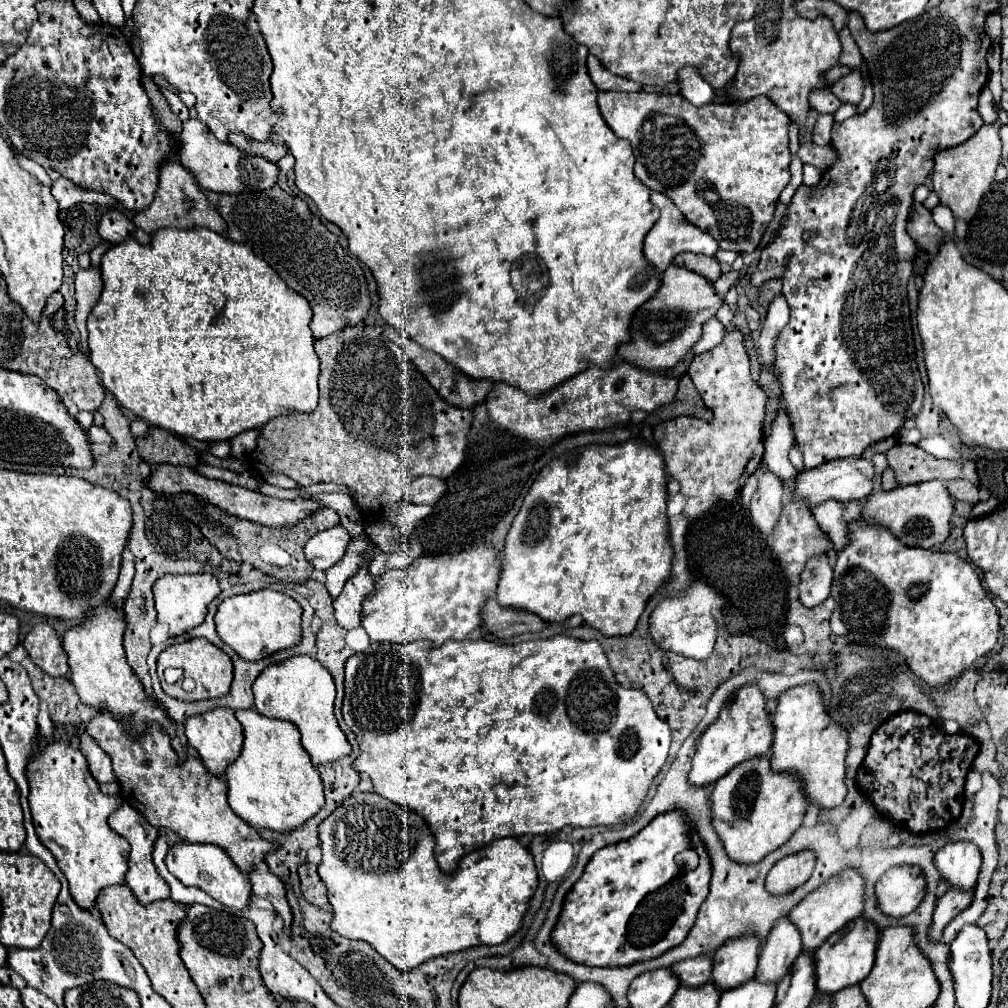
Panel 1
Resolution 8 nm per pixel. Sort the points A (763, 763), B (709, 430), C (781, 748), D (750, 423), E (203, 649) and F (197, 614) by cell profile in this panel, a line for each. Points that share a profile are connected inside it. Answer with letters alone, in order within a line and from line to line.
A
B D
C
E
F

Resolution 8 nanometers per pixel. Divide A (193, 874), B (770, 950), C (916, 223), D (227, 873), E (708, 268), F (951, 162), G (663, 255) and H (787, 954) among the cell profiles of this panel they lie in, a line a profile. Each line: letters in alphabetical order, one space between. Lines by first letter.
A D
B H
C
E
F
G

